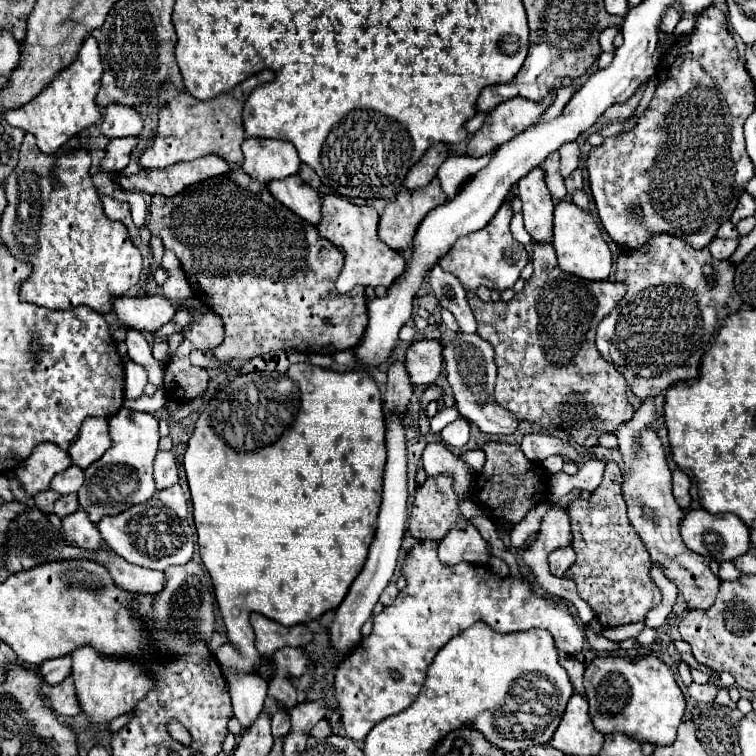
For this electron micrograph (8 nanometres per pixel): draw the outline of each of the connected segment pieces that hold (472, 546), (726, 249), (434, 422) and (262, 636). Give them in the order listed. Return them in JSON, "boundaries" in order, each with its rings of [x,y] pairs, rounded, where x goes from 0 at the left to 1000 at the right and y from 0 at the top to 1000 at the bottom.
{"boundaries":[[[[611,684],[611,697],[601,694],[595,705],[590,705],[587,716],[579,718],[579,737],[585,747],[603,747],[608,742],[640,747],[648,739],[648,729],[635,702],[627,697],[624,687]]],[[[942,316],[942,321],[937,324],[939,335],[944,343],[963,343],[976,327],[976,316]]],[[[587,538],[587,541],[582,541],[582,544],[569,554],[569,570],[571,570],[571,573],[582,573],[593,560],[603,557],[603,552],[606,552],[606,544],[603,544],[601,538]]],[[[333,811],[331,824],[339,837],[339,858],[347,869],[357,869],[373,856],[399,856],[413,848],[413,837],[405,827],[376,829],[344,811]]]]}

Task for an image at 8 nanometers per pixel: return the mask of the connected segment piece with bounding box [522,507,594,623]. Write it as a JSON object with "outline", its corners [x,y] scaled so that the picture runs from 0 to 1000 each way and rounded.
{"outline":[[[730,671],[730,673],[720,681],[720,689],[717,689],[717,697],[714,697],[714,702],[712,702],[712,710],[709,710],[698,724],[690,726],[690,739],[693,739],[693,745],[704,753],[706,763],[709,763],[709,771],[712,771],[717,779],[722,779],[725,787],[733,787],[733,790],[741,790],[741,792],[749,792],[749,795],[759,798],[762,806],[765,806],[767,819],[770,819],[772,824],[778,824],[778,821],[786,819],[786,811],[783,811],[783,806],[778,806],[778,798],[772,798],[772,795],[765,790],[762,771],[747,763],[733,763],[733,761],[728,761],[728,755],[725,755],[725,734],[728,734],[733,726],[738,726],[738,724],[754,721],[754,716],[757,716],[757,708],[754,708],[754,689],[751,689],[751,681],[746,679],[746,673]]]}

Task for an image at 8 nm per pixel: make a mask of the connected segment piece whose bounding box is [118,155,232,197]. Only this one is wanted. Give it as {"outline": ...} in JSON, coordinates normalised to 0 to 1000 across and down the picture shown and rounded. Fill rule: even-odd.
{"outline":[[[275,205],[262,208],[257,213],[241,213],[233,218],[222,218],[222,224],[185,224],[175,234],[156,234],[156,242],[167,253],[193,253],[198,258],[220,258],[230,261],[249,245],[272,239],[275,234],[304,229],[307,218],[296,213],[296,208]]]}

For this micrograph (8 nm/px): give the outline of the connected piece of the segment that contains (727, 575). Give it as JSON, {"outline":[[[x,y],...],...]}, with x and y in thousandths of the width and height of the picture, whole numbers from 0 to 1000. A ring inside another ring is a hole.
{"outline":[[[963,742],[963,745],[952,745],[952,755],[950,755],[950,763],[955,769],[971,769],[979,763],[979,755]]]}

